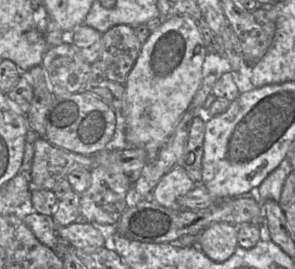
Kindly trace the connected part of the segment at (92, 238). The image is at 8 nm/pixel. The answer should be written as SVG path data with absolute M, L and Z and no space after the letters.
M80 218L67 226L57 227L56 233L61 242L85 252L96 251L106 244L104 235L94 225Z

